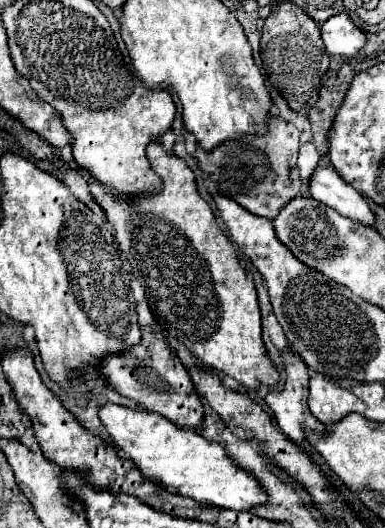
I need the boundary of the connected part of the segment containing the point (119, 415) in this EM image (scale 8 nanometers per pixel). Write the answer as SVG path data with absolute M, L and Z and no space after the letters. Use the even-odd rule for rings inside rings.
M113 403L101 407L99 419L109 431L113 445L121 449L123 455L131 459L145 477L149 477L163 489L169 489L169 493L193 497L195 501L205 501L209 505L233 511L249 511L269 501L257 477L249 471L243 471L227 455L225 445L217 441L207 441L197 431L177 427L175 423L157 413L141 409L133 411L129 407Z

